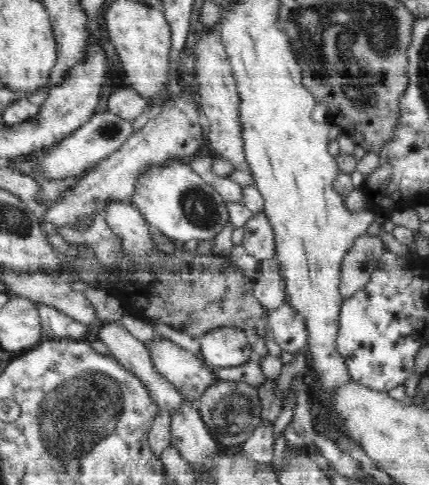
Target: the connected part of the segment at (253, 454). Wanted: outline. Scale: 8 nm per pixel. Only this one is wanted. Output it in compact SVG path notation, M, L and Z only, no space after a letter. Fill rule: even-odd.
M276 418L263 419L248 441L239 449L247 458L269 466L276 446Z

